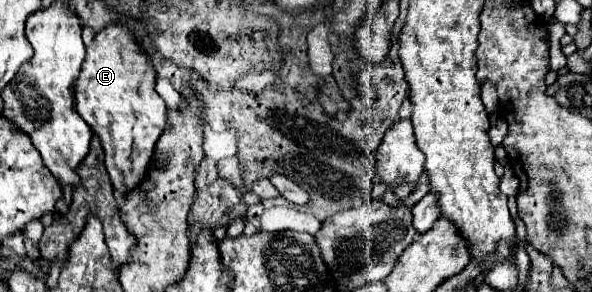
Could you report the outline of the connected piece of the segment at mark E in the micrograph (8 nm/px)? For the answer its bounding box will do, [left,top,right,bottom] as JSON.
[76,25,166,195]

